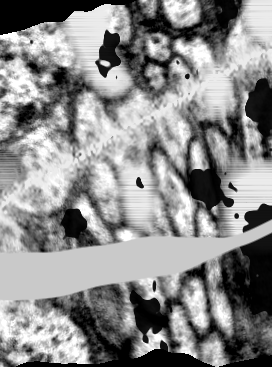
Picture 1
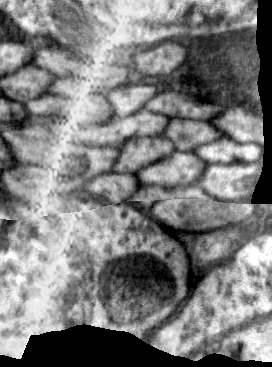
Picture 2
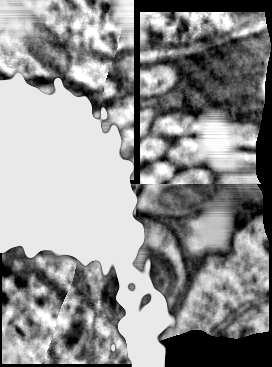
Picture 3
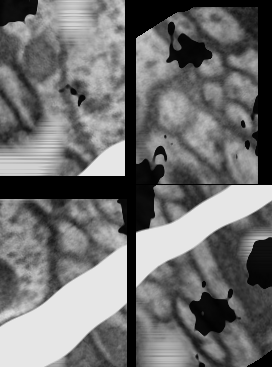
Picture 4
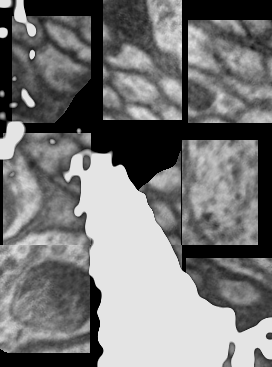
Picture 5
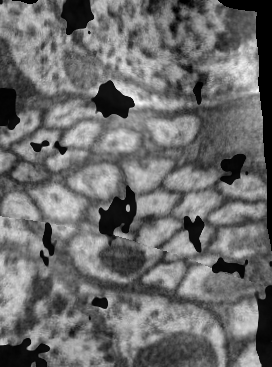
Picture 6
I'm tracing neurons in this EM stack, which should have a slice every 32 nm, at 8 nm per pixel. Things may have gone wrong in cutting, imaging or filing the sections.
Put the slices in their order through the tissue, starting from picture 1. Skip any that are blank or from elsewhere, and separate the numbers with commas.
1, 4, 5, 2, 6, 3

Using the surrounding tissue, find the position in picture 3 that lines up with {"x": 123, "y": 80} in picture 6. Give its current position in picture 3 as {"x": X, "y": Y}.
{"x": 99, "y": 57}

